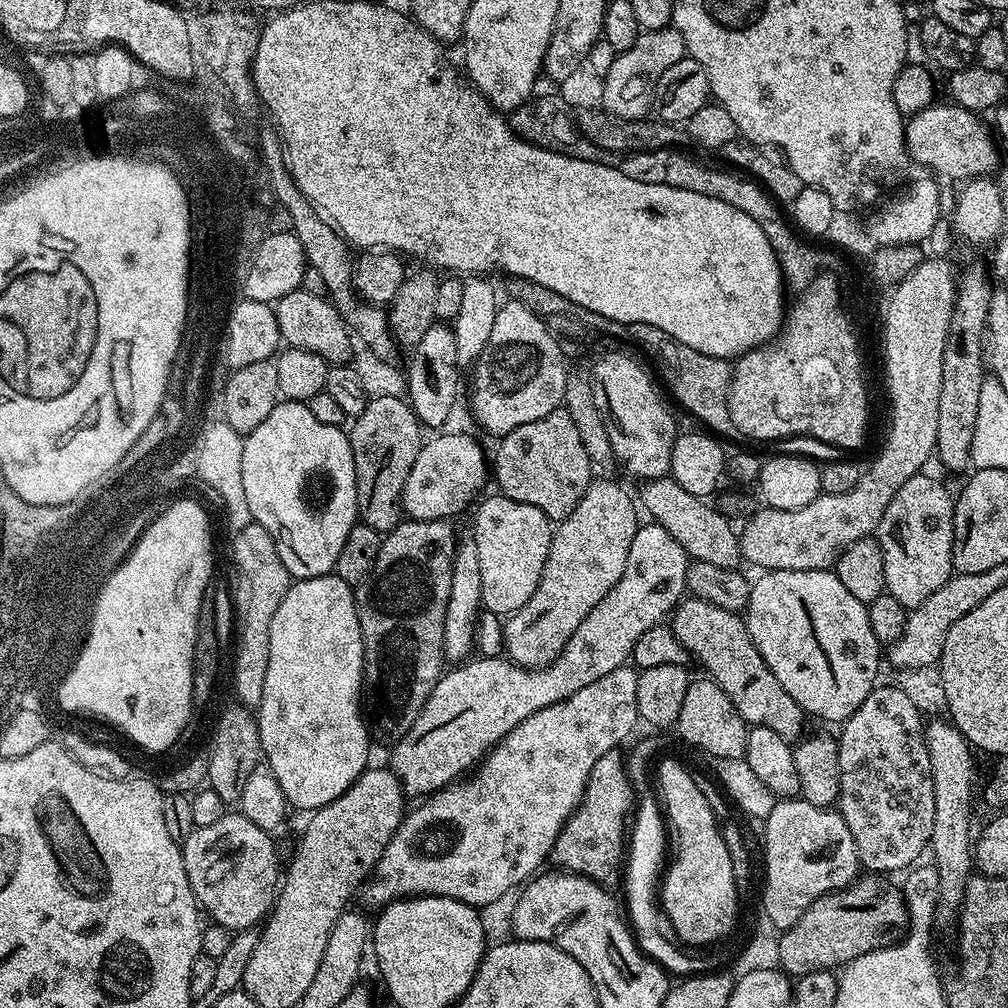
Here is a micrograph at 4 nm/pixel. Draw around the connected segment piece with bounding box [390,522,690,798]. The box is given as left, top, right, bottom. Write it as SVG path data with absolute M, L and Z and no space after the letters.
M641 523L637 527L634 542L630 542L630 554L626 554L626 570L622 570L622 578L618 578L610 594L606 594L606 598L602 598L602 602L598 602L598 606L594 606L594 610L590 610L590 614L582 618L582 626L574 630L558 658L551 660L548 667L519 668L503 655L480 656L457 663L441 675L414 726L410 726L410 730L406 730L406 734L391 745L390 771L400 779L400 785L409 797L427 798L433 792L447 788L457 778L463 777L485 753L495 748L503 736L510 734L510 730L518 726L518 722L530 718L530 714L546 706L568 700L570 694L578 694L582 686L598 682L598 678L604 678L606 674L610 674L610 670L618 670L631 661L634 642L638 642L638 637L646 634L650 626L661 623L675 609L688 587L690 557L686 550L682 550L682 546L678 546L678 542L670 538L661 524L647 523Z

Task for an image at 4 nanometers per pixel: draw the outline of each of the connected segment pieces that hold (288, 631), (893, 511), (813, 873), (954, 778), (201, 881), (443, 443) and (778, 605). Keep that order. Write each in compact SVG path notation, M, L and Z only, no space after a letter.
M335 574L315 576L309 580L296 580L289 583L286 598L282 598L282 606L274 610L274 618L270 622L270 662L266 662L266 682L262 685L262 702L258 705L258 723L260 726L260 751L268 769L278 778L278 786L288 799L293 809L308 808L315 810L334 802L349 786L369 767L368 744L370 733L365 717L362 715L362 685L364 683L364 639L356 613L356 598L353 585L347 584Z
M924 475L912 476L900 487L890 506L886 506L874 533L882 550L887 595L893 596L908 610L926 602L926 598L930 598L930 594L934 594L934 590L954 574L954 496L934 477Z
M780 798L777 799L774 810L770 810L768 819L763 821L764 828L764 913L763 915L773 924L777 930L783 930L794 926L794 922L798 922L798 918L802 918L802 914L811 904L818 898L822 898L826 894L836 892L839 888L846 887L847 884L853 884L861 875L862 865L860 862L860 850L857 848L854 835L851 834L849 826L843 820L843 814L839 810L832 808L815 808L810 806L810 802L799 798Z
M932 718L924 724L925 744L929 750L930 770L933 771L934 784L934 822L930 841L931 859L938 870L940 883L940 903L944 908L959 909L964 897L964 886L974 872L974 840L968 837L968 827L972 824L972 755L974 749L965 736L956 729L955 724L944 718Z
M226 814L218 818L218 822L210 822L210 826L193 828L192 833L182 842L186 874L190 878L190 886L196 896L197 905L207 915L209 912L215 923L221 924L233 934L245 932L247 928L256 928L276 903L282 868L281 865L276 865L276 848L272 845L272 839L266 830L254 826L250 818L239 814Z
M447 432L433 435L436 436L433 440L425 439L420 445L420 453L418 458L414 458L414 466L410 466L410 475L406 478L400 499L405 517L414 520L453 518L485 491L487 480L489 483L490 464L484 461L479 442L464 432Z
M827 568L765 571L757 576L760 577L751 581L750 598L742 619L770 674L778 678L782 690L786 690L801 712L809 717L838 722L850 719L872 692L880 672L880 660L882 664L882 645L874 638L874 630L870 630L868 605L858 602L858 598L842 586L835 571Z

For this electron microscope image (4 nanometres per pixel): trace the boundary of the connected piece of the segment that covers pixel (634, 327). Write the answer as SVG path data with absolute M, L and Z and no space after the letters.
M630 323L621 328L620 338L638 346L656 364L660 376L673 398L694 417L698 418L709 431L715 435L734 436L735 428L730 421L728 408L729 382L732 377L732 366L729 361L716 359L713 356L698 354L697 351L684 347L662 330L649 323Z

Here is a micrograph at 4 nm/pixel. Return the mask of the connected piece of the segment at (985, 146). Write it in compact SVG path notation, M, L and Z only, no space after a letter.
M951 102L929 104L921 112L907 117L904 125L904 145L908 148L909 157L915 163L917 160L922 167L937 172L932 173L937 177L945 176L948 180L967 182L987 177L995 170L1001 149L989 125L984 125L980 120L983 119L977 113Z

